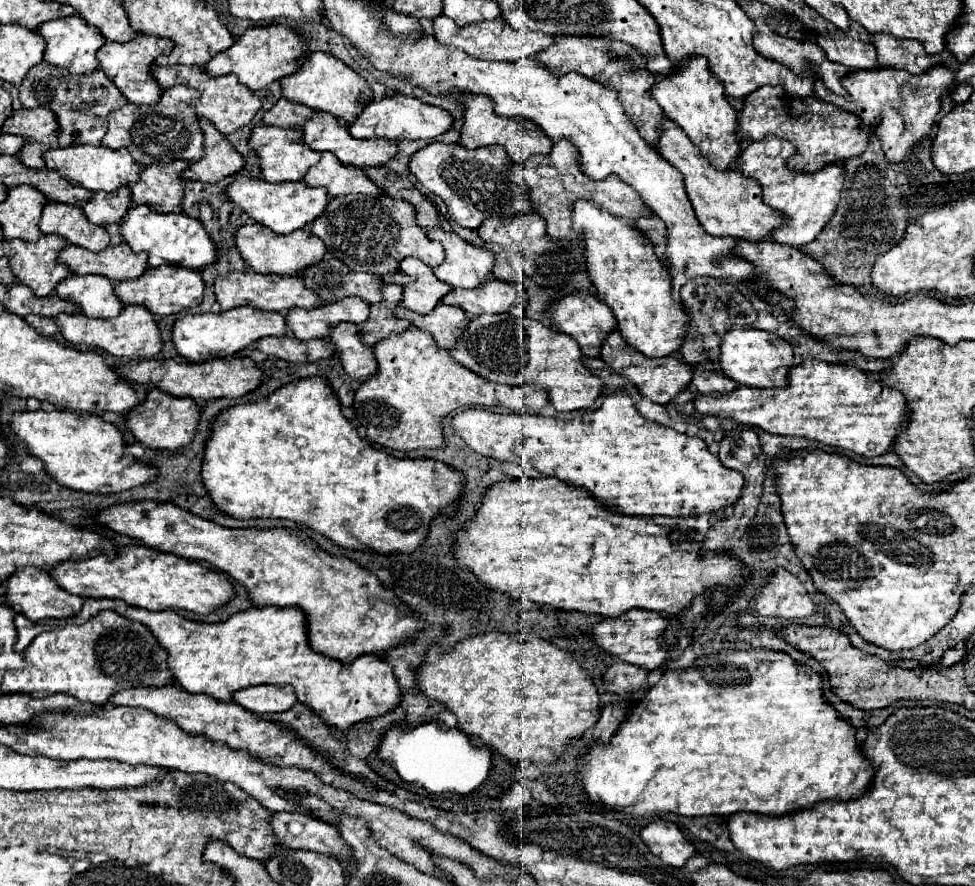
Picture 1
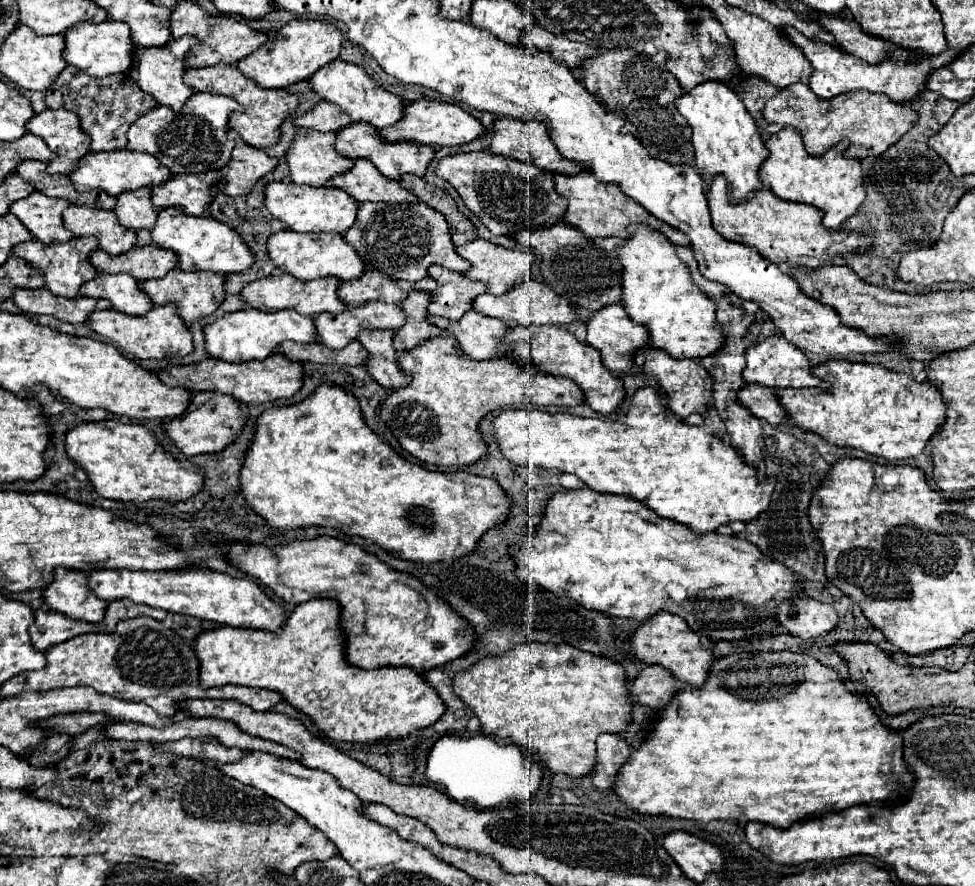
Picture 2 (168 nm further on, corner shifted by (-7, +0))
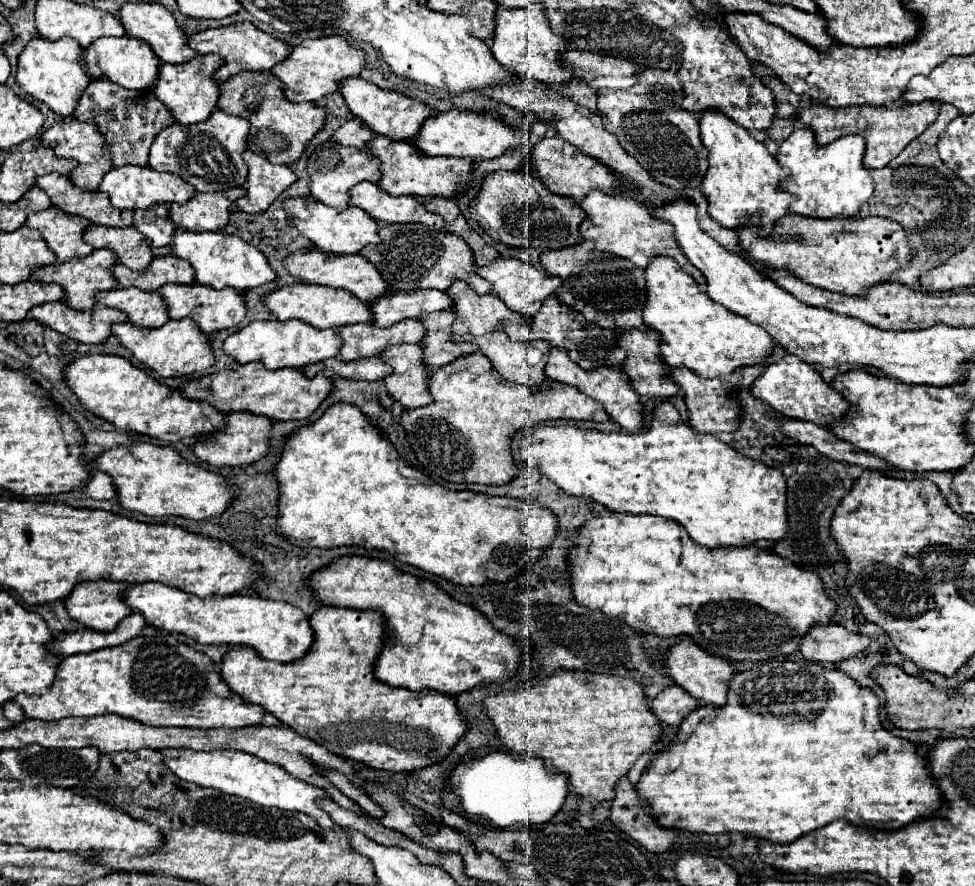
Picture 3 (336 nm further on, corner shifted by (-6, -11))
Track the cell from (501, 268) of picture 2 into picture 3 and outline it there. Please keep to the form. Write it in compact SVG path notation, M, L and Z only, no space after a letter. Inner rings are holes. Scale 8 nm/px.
M497 259L487 267L477 267L477 273L493 285L493 295L501 297L501 301L509 309L525 317L533 317L541 309L543 301L561 287L561 277L553 277L545 271L539 271L531 263L525 263L521 259Z

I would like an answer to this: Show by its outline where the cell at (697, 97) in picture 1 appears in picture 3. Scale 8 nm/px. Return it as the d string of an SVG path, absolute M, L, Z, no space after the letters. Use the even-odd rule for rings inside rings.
M717 111L701 113L701 139L709 149L709 169L703 177L703 193L709 201L709 215L717 219L721 227L741 229L747 227L751 217L759 217L759 237L773 237L775 223L789 215L789 205L793 195L779 191L781 179L789 175L787 169L781 169L775 163L775 157L769 155L763 143L755 141L749 131L727 119Z

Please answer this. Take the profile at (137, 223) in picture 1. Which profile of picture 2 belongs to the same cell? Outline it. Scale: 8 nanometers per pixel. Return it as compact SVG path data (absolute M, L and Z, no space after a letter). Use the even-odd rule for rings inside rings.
M164 208L158 212L158 220L152 228L152 244L172 250L178 256L178 268L184 272L212 270L220 274L232 274L250 268L254 262L252 252L232 228L210 216L186 216L178 208Z

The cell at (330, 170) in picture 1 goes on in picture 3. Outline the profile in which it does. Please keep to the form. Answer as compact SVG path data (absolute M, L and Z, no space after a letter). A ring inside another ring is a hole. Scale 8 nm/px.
M363 181L351 191L351 205L361 207L373 219L383 223L421 223L433 231L443 231L445 221L441 215L429 213L417 197L393 197L379 189L379 185Z

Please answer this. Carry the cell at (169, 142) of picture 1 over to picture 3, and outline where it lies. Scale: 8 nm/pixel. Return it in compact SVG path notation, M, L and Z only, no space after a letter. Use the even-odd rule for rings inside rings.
M217 109L213 115L195 125L171 125L163 129L149 153L149 167L157 171L177 173L183 181L191 183L197 191L225 191L229 187L243 187L247 179L247 165L243 153L247 149L249 121L243 117L227 115Z

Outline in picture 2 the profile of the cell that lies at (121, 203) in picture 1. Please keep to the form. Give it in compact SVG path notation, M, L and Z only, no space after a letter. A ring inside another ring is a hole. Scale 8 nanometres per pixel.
M140 188L138 192L126 192L122 196L116 196L116 206L112 212L122 226L132 230L152 230L158 214L150 202L150 188Z

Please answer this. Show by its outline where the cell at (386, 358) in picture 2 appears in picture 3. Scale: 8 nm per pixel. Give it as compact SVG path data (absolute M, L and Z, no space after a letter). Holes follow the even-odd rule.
M421 345L389 347L385 353L381 353L381 359L393 367L393 373L385 379L385 385L387 385L389 395L393 395L395 401L399 401L407 409L417 409L433 401L429 393L429 369L425 367L421 359Z

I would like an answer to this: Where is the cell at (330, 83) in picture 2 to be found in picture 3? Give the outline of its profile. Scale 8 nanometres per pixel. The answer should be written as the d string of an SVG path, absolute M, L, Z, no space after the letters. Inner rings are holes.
M351 77L351 79L345 79L341 83L341 95L345 97L345 103L347 107L351 109L351 113L359 119L363 119L377 135L385 135L389 139L403 139L403 141L411 141L419 129L423 127L423 121L429 119L435 111L425 105L423 101L419 99L413 99L413 97L407 97L403 93L397 93L397 91L387 91L387 89L381 89L377 87L375 83L371 81L365 81L361 77Z

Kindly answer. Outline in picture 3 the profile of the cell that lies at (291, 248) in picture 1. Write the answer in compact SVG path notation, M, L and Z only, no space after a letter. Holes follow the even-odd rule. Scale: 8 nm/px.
M303 249L303 251L289 255L285 259L285 267L291 275L297 275L305 283L351 291L363 303L373 303L373 299L379 299L381 295L389 293L389 285L381 279L381 273L377 271L377 267L373 267L373 263L369 263L361 255L333 255L333 253L325 253L319 249Z

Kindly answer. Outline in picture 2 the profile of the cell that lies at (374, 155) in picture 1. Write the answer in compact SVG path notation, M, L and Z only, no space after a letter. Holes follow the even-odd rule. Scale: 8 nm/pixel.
M352 122L346 128L340 128L336 132L336 142L334 142L336 152L340 152L346 158L366 158L370 160L386 178L400 180L402 174L416 174L424 176L424 170L428 162L434 156L434 148L426 144L414 144L414 142L386 142L380 138L378 130L372 124L366 122Z

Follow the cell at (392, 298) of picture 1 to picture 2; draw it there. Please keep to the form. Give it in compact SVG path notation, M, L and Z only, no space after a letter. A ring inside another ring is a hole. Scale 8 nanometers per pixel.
M410 292L410 296L400 304L406 324L394 330L394 348L398 352L414 348L418 342L440 336L440 328L426 322L426 306L430 302L430 294L426 292Z

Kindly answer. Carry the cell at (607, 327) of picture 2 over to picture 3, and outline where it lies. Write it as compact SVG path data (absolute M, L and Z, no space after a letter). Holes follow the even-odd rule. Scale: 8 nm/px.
M649 329L649 331L623 331L619 337L619 345L627 351L627 361L623 365L623 371L631 377L631 385L633 389L643 395L643 397L675 397L681 393L681 389L677 389L677 383L673 383L669 379L669 367L663 365L661 359L661 351L659 351L659 343L661 343L661 335L657 335L657 331Z

